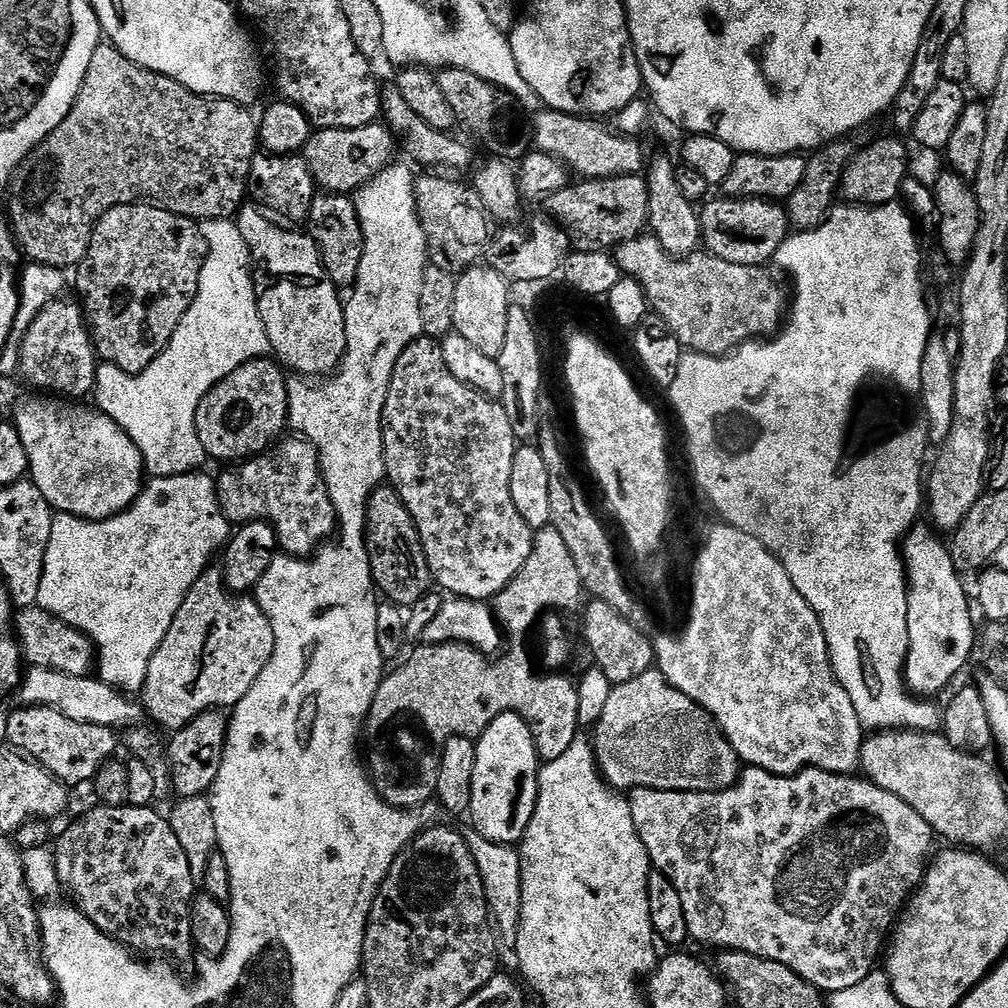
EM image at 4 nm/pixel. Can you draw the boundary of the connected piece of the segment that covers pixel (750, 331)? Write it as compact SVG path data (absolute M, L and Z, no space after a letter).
M641 234L634 237L633 240L626 241L625 244L619 245L615 249L614 259L616 265L619 266L621 273L625 277L637 280L642 285L644 292L648 296L648 303L653 313L657 312L658 315L664 319L664 324L669 328L670 331L676 335L675 343L681 344L684 350L688 352L700 352L703 356L726 356L729 352L737 349L742 344L748 343L749 340L755 340L757 338L771 338L780 331L785 319L786 313L790 307L790 292L787 287L783 288L774 277L771 276L767 271L769 270L764 266L742 266L741 264L735 264L734 262L726 262L722 258L713 256L704 250L697 250L690 256L683 258L677 258L669 254L665 248L656 241L656 237L651 234Z

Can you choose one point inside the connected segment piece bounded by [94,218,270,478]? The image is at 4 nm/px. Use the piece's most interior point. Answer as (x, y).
(157, 408)

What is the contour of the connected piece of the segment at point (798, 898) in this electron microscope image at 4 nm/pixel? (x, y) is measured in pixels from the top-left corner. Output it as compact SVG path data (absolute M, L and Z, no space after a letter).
M748 766L741 771L731 788L711 793L712 808L695 808L697 797L686 792L659 792L653 788L637 788L631 793L630 807L636 832L640 841L644 843L644 849L648 851L651 867L655 871L657 868L672 883L681 917L685 916L688 910L688 898L696 896L696 878L700 878L700 937L695 941L697 945L713 944L716 950L749 952L752 956L782 962L782 966L794 970L794 974L798 974L824 994L858 986L862 978L873 972L877 967L876 959L879 956L881 959L882 949L900 913L904 911L912 893L924 880L926 865L930 860L928 851L932 848L934 833L926 818L922 818L922 814L918 814L910 805L902 802L902 798L882 790L867 778L855 780L856 778L852 774L824 772L821 768L805 768L794 776L775 776L772 772Z

